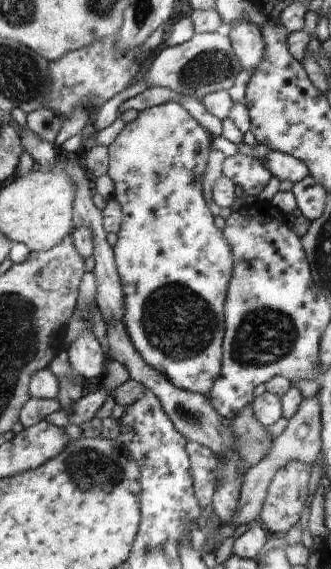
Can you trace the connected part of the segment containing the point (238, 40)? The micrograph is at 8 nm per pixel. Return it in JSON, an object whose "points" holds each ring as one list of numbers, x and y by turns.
{"points":[[238,19,232,22,228,37,243,68,255,71,264,56,265,44,260,27,248,19]]}

